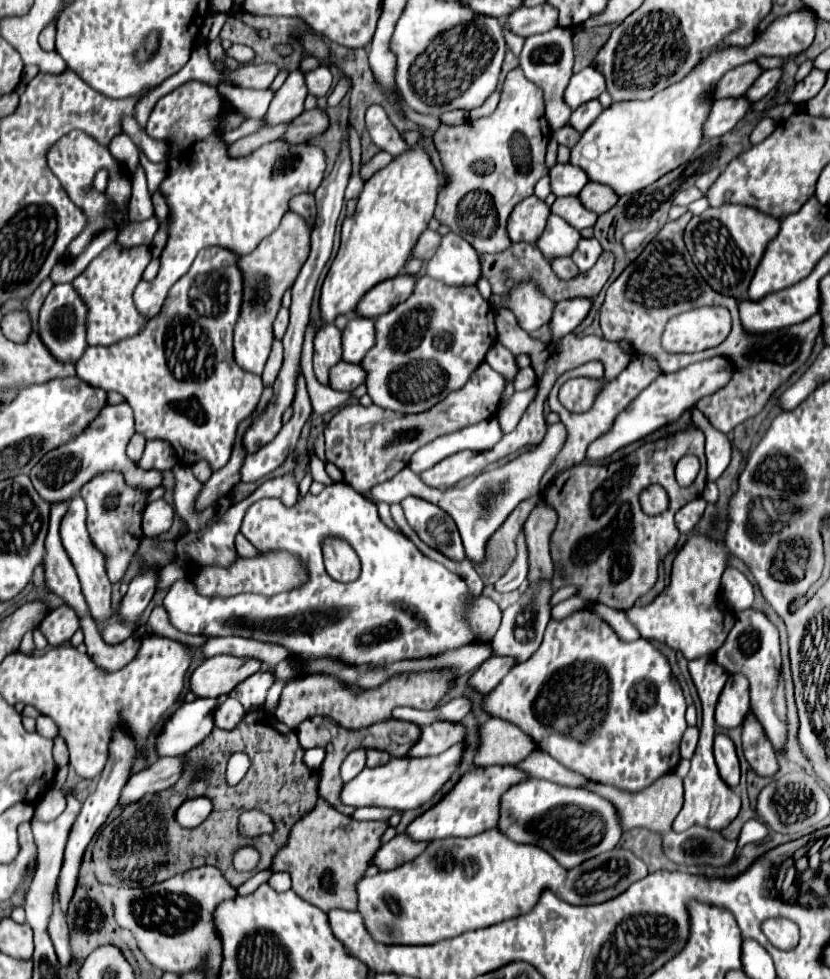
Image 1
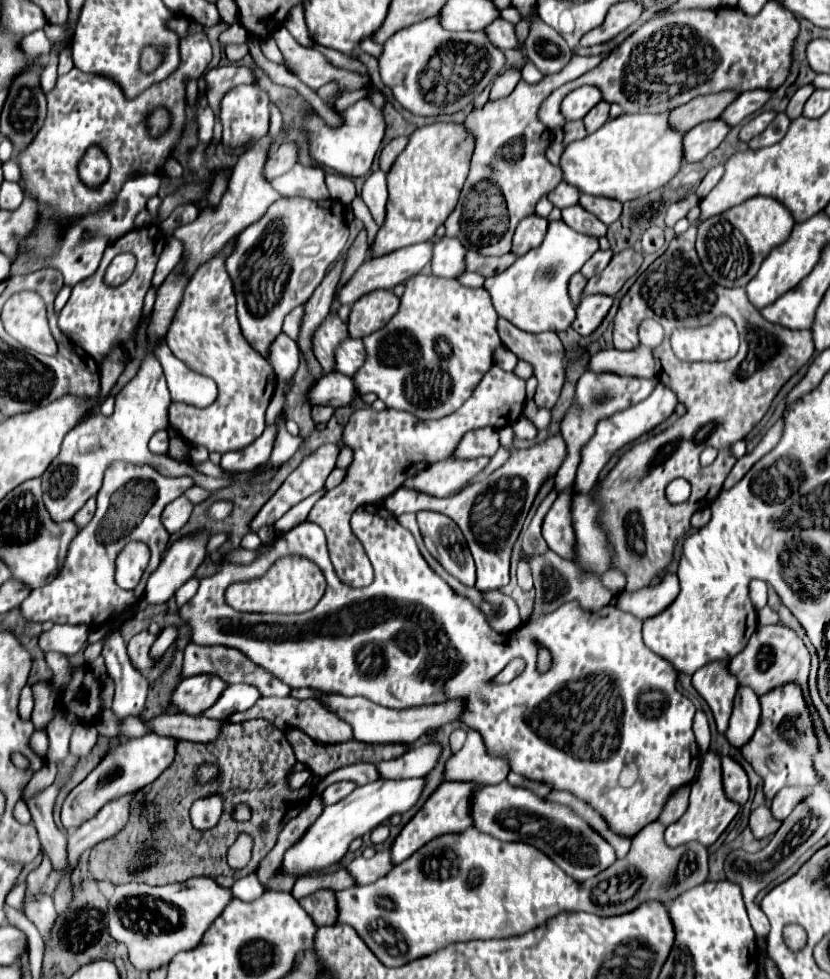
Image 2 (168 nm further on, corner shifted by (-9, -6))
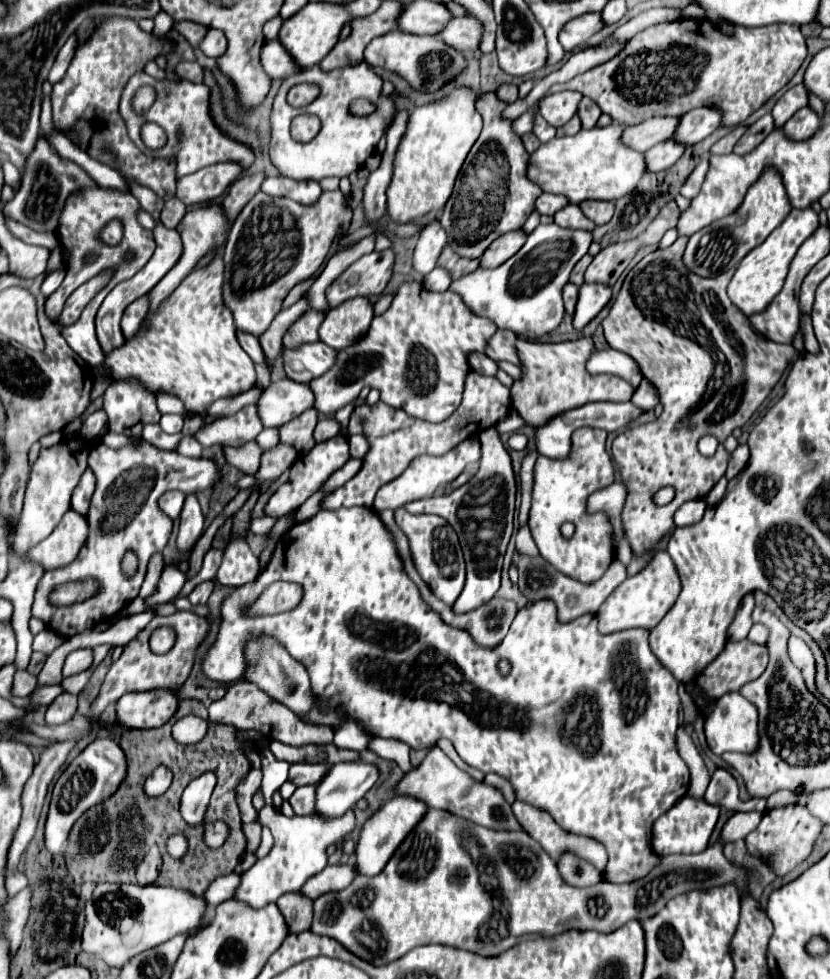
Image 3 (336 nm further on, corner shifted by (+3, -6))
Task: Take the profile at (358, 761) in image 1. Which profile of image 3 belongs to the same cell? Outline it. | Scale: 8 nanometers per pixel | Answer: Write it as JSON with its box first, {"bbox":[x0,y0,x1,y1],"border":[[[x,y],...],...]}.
{"bbox":[290,786,316,814],"border":[[[302,786],[296,788],[296,792],[290,796],[290,804],[296,814],[312,814],[316,808],[316,788],[314,786]]]}

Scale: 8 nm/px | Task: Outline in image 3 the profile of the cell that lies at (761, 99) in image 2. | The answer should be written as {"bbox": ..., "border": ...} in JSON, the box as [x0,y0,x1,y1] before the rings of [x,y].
{"bbox":[674,106,722,146],"border":[[[702,106],[690,110],[680,118],[674,138],[678,138],[678,142],[688,142],[688,146],[692,146],[710,136],[714,130],[718,130],[720,122],[722,122],[722,112],[718,108]]]}

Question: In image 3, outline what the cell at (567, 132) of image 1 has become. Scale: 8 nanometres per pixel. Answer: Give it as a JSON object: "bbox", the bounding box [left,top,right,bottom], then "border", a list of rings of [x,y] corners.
{"bbox":[556,116,580,136],"border":[[[574,116],[570,122],[566,122],[564,126],[560,126],[556,136],[572,136],[576,132],[580,132],[580,118],[578,116]]]}

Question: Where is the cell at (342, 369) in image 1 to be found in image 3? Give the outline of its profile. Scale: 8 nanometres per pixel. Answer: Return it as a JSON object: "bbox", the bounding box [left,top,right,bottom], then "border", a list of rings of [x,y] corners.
{"bbox":[258,380,314,428],"border":[[[276,380],[272,382],[258,400],[258,414],[266,428],[280,428],[292,418],[300,416],[304,410],[314,406],[314,392],[308,384],[294,380]]]}

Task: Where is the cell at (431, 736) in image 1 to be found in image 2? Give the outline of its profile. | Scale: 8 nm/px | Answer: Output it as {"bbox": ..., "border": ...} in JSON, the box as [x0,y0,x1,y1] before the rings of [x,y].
{"bbox":[378,742,442,780],"border":[[[430,742],[426,746],[408,750],[406,754],[388,760],[378,762],[378,778],[380,780],[404,780],[404,778],[422,778],[426,776],[438,762],[438,756],[442,752],[442,746],[438,742]]]}

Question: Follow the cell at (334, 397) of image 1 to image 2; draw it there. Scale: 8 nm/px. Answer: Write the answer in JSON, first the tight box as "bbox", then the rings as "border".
{"bbox":[312,406,334,424],"border":[[[314,406],[312,408],[312,422],[314,424],[326,424],[330,418],[332,418],[332,414],[334,414],[334,408],[330,408],[330,406]]]}

